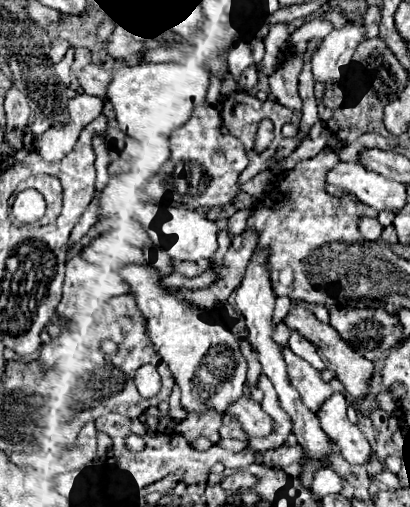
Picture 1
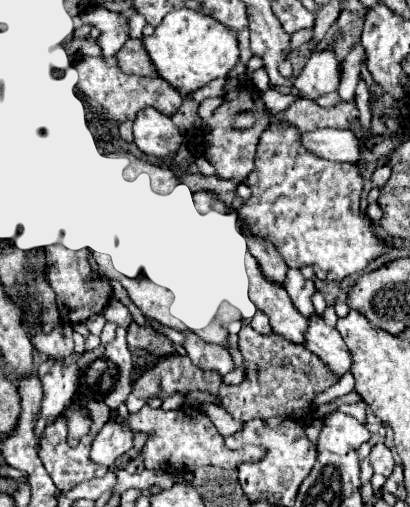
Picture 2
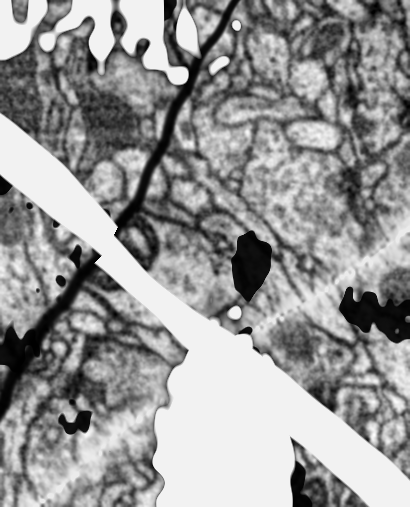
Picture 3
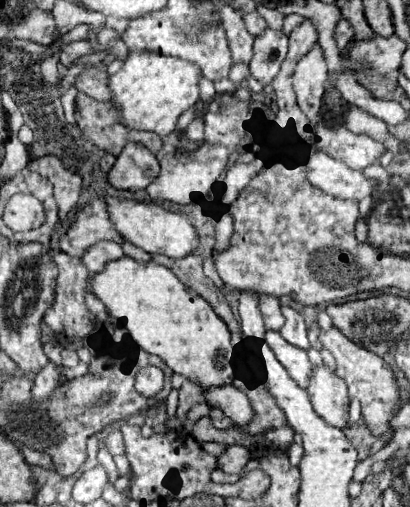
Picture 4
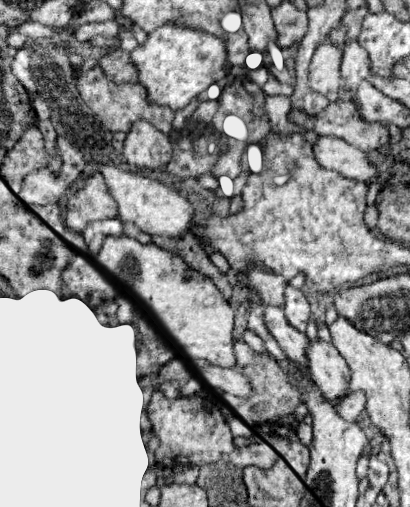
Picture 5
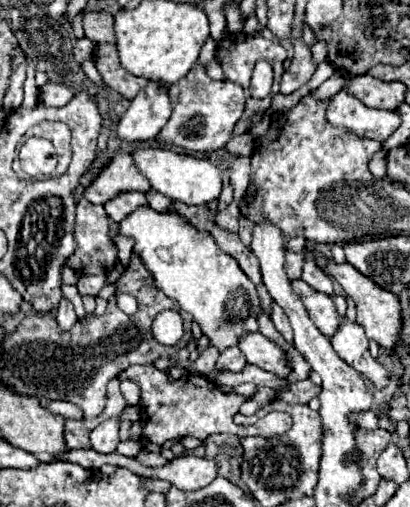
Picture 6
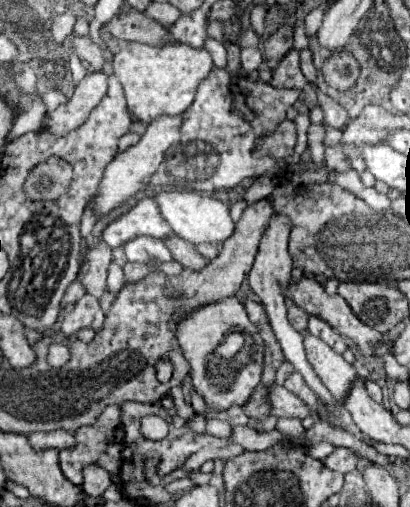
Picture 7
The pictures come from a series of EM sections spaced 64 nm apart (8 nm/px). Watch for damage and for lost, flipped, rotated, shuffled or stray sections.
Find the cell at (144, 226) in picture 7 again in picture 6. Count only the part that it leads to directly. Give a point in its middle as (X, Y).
(121, 176)

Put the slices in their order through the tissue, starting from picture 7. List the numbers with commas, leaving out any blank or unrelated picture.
7, 1, 6, 4, 5, 2, 3

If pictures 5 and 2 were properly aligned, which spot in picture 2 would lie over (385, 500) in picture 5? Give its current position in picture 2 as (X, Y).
(391, 494)

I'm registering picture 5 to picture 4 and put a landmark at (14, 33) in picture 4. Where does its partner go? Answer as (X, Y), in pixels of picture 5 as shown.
(30, 10)

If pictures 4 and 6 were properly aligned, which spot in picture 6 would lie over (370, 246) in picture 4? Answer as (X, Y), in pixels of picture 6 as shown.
(386, 184)

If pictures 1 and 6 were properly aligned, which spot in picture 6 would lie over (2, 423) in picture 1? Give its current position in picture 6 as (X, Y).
(29, 375)

